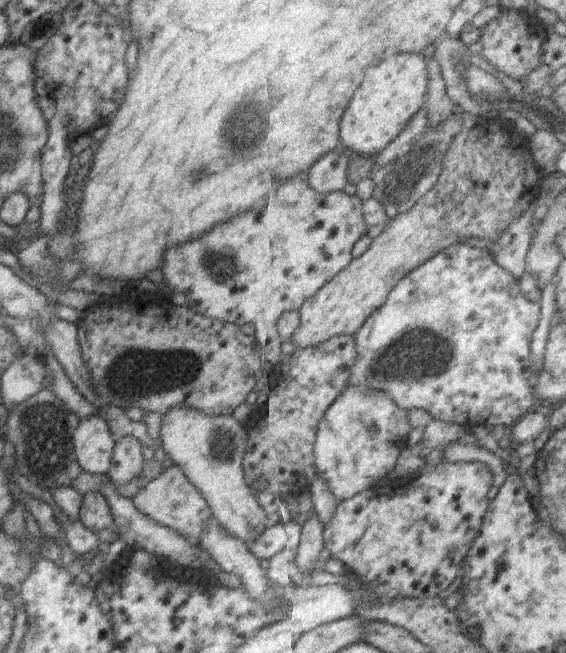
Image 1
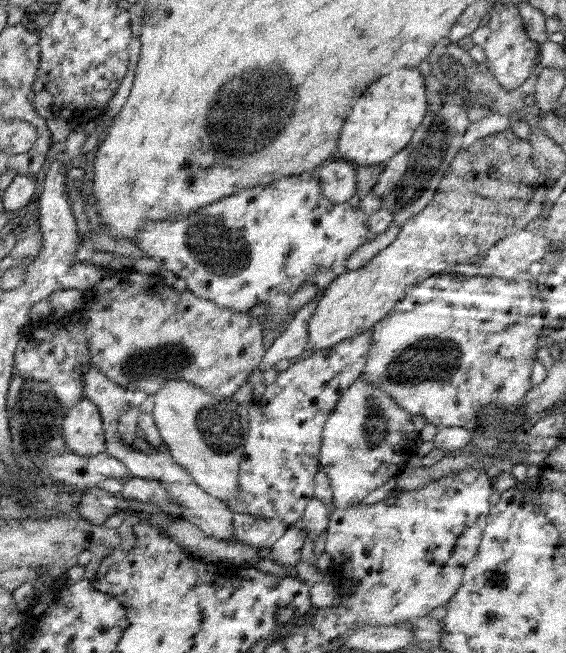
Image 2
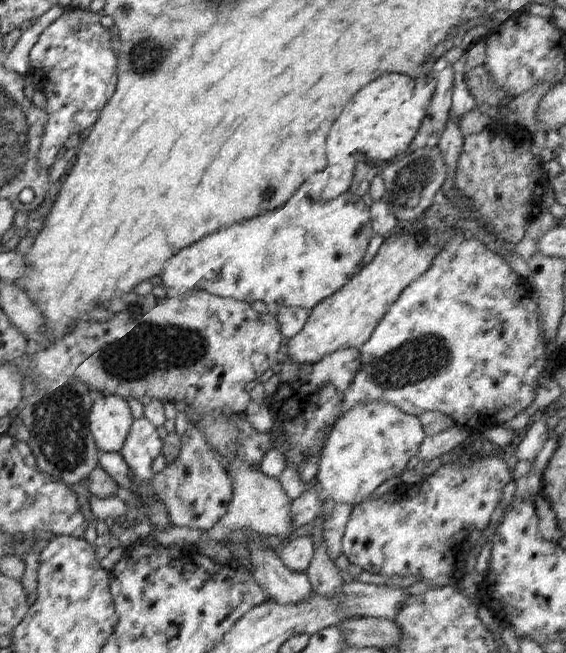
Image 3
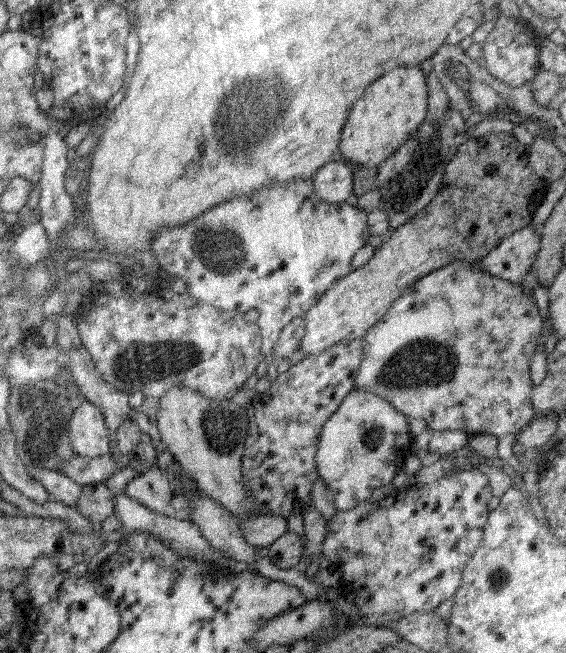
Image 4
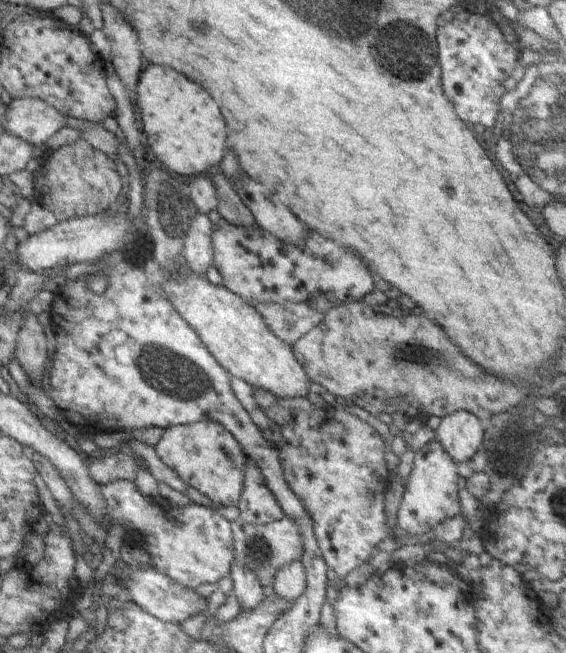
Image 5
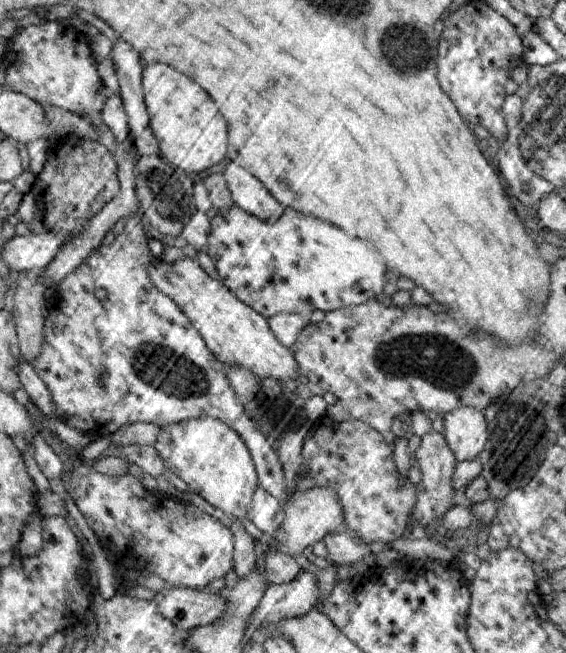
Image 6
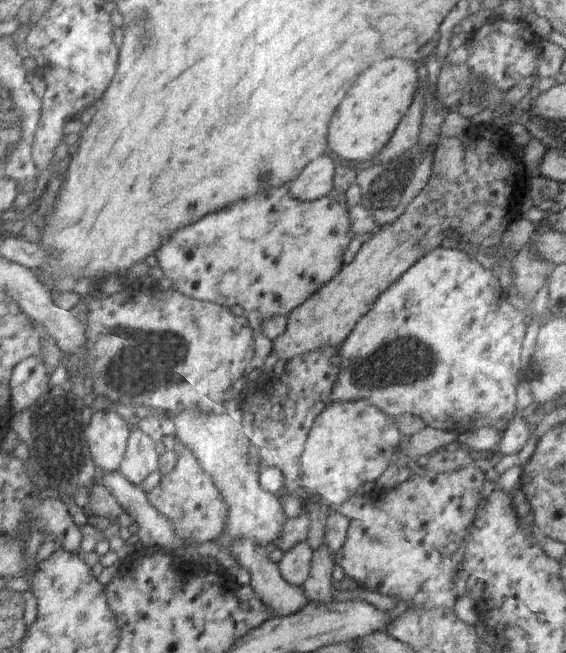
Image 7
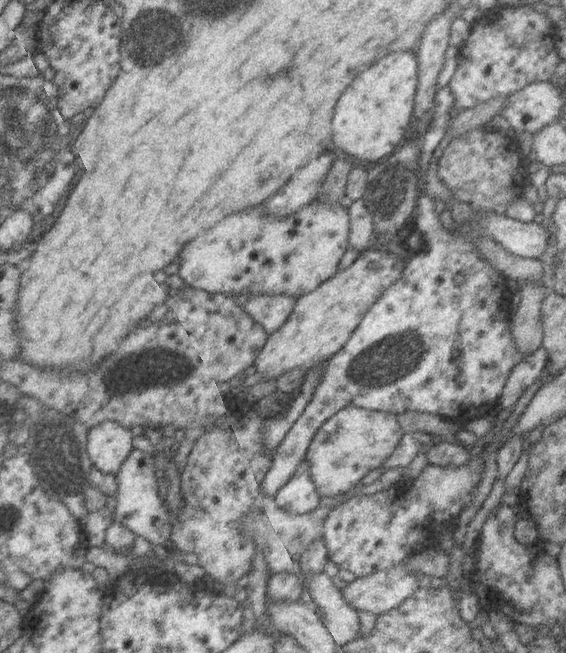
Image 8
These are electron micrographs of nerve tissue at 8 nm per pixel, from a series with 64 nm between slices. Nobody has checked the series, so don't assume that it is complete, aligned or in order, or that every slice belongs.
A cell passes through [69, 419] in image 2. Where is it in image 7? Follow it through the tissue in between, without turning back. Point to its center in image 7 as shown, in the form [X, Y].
[107, 433]

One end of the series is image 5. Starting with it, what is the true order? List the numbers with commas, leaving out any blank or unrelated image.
5, 8, 6, 3, 7, 1, 4, 2

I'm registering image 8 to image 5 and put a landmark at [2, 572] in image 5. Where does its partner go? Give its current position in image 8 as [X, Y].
[556, 559]

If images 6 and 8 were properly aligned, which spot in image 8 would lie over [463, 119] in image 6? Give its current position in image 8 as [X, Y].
[95, 106]

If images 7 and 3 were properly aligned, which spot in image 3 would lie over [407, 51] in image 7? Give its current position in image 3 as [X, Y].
[406, 67]

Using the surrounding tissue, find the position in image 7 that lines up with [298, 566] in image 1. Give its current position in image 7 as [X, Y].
[309, 584]

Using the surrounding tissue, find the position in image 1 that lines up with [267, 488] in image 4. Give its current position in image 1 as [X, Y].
[267, 500]

